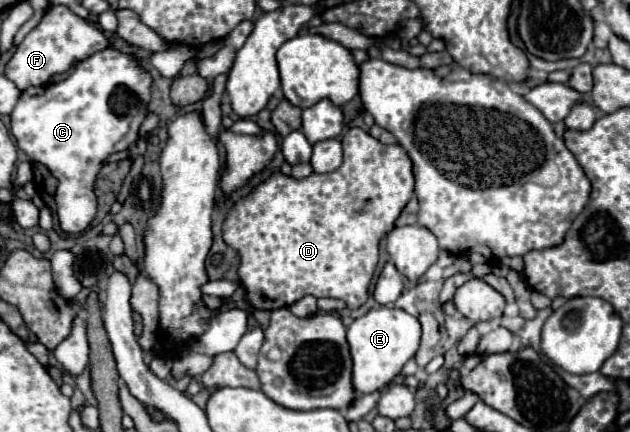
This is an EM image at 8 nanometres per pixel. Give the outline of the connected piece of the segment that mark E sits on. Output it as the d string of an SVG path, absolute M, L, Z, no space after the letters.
M371 308L361 318L355 318L347 328L347 342L353 358L353 386L359 394L369 394L391 382L409 358L415 356L421 340L421 324L415 316L399 308Z

